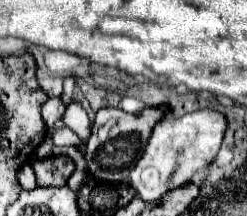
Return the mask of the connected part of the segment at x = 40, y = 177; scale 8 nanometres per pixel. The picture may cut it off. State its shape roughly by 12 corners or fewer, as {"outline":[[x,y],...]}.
{"outline":[[33,156],[37,186],[65,186],[75,170],[69,156]]}

